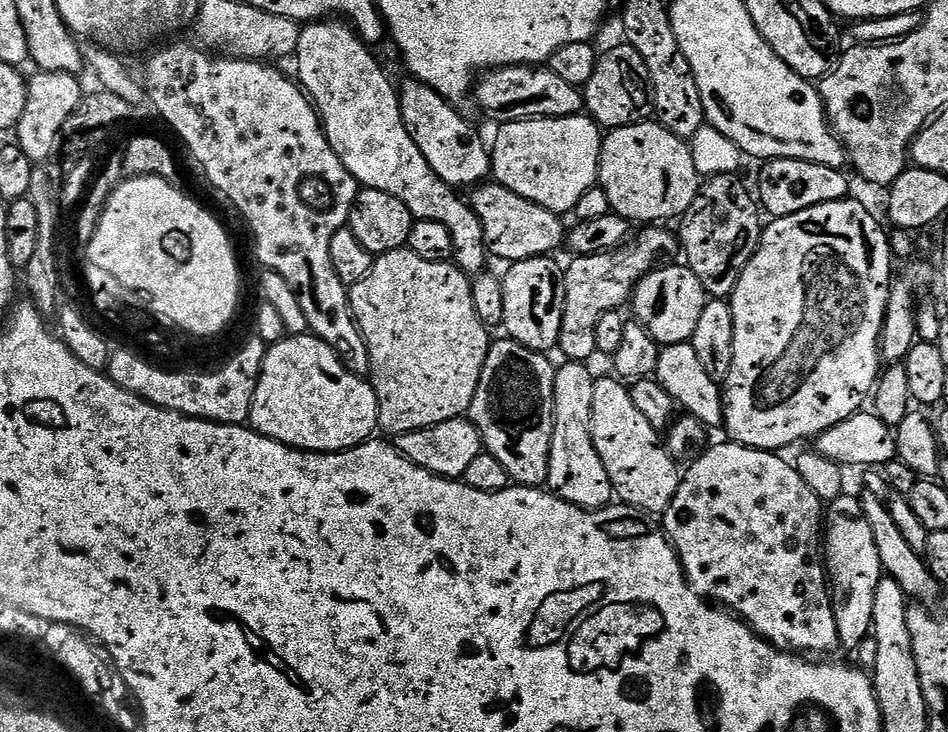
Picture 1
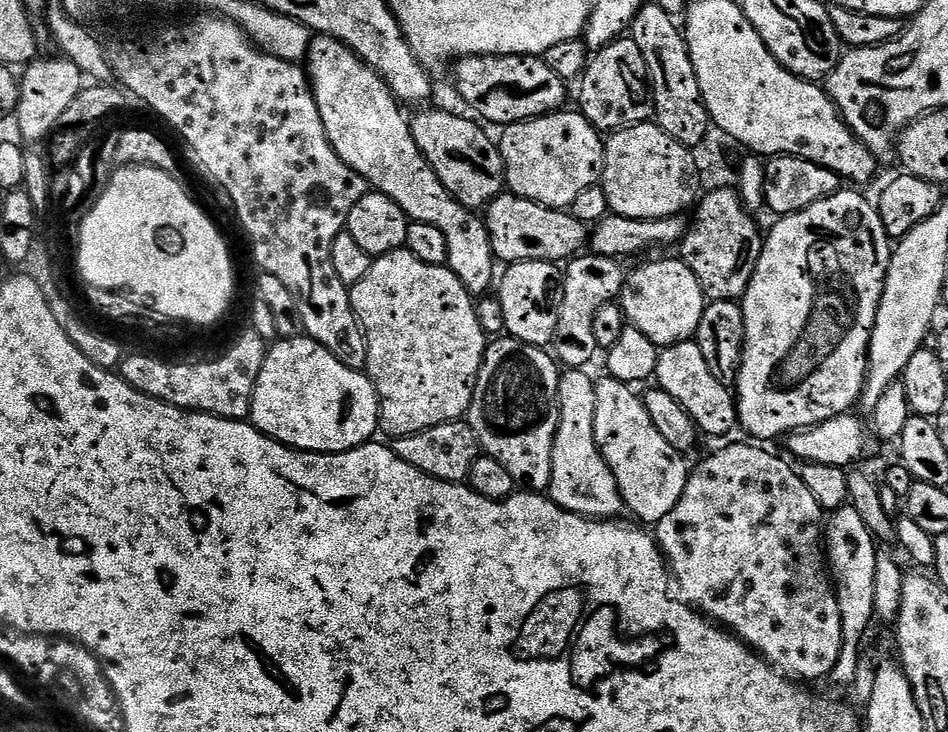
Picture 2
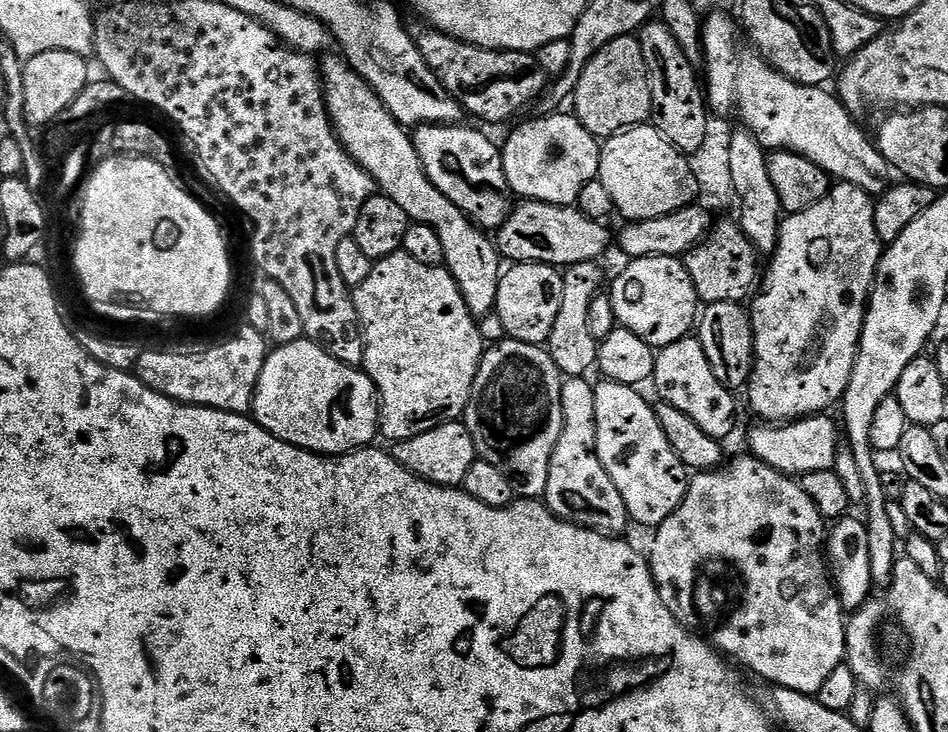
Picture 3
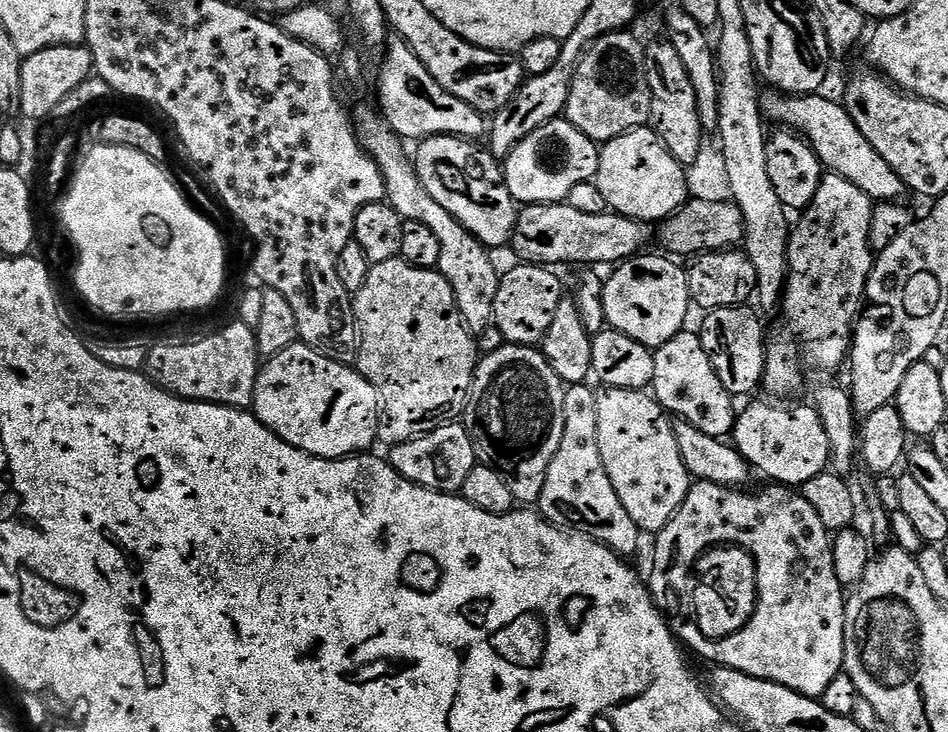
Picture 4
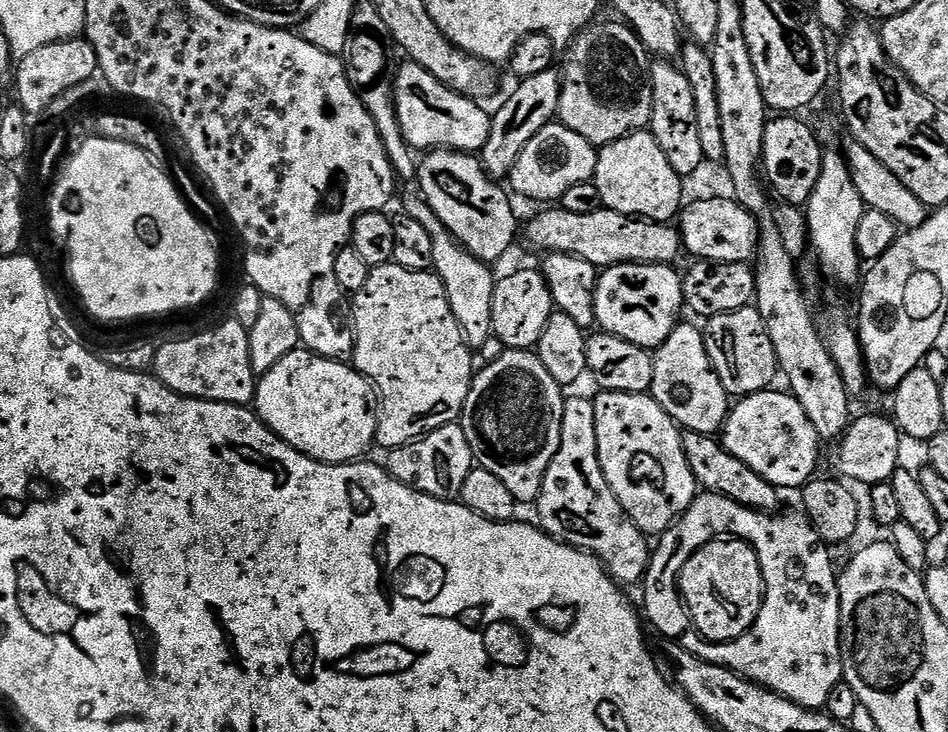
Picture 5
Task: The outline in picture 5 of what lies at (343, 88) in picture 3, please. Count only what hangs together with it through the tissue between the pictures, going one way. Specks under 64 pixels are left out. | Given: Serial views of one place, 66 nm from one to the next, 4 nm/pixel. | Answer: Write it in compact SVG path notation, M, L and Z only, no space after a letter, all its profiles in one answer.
M422 198L415 199L409 202L406 215L422 222L422 226L426 226L430 239L434 241L432 268L446 290L446 298L450 298L450 310L454 310L454 318L458 318L458 326L462 330L468 347L479 350L486 342L486 338L492 336L494 318L490 318L490 313L494 311L494 286L497 277L492 276L493 269L489 265L474 258L474 254L470 254L470 250L466 250L454 239L450 230L446 230L446 226L438 218L438 214L434 214L434 210L430 210L426 201Z

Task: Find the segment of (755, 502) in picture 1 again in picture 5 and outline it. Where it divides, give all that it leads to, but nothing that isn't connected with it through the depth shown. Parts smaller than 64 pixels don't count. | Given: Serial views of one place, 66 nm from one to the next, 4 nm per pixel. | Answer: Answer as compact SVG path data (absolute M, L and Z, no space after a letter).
M701 491L697 500L679 516L675 524L670 525L659 537L660 545L658 545L657 548L655 545L655 547L651 549L648 569L645 570L642 581L642 589L644 588L644 608L642 607L642 616L649 625L652 623L653 626L664 635L664 638L680 638L680 635L686 630L689 631L690 628L689 614L685 608L684 599L680 595L680 571L700 547L706 546L706 544L710 543L712 540L720 539L716 535L716 532L720 532L724 538L744 540L757 552L758 562L761 563L761 572L764 575L764 600L760 613L757 616L757 620L753 623L752 628L746 630L746 632L735 641L727 644L705 643L703 645L704 649L702 649L702 655L704 659L711 662L711 664L723 664L724 667L730 669L731 672L736 672L739 676L745 676L745 678L752 680L755 684L761 684L763 688L769 688L771 692L777 692L779 696L786 697L787 700L794 702L798 706L820 710L827 705L830 694L834 694L834 690L842 683L844 678L844 663L842 662L842 654L840 653L840 581L838 579L838 568L832 565L832 556L828 553L831 552L829 545L825 544L823 538L814 530L814 526L808 520L807 516L804 515L803 511L796 510L796 512L786 513L785 516L780 515L781 514L756 512L753 508L742 506L722 494Z

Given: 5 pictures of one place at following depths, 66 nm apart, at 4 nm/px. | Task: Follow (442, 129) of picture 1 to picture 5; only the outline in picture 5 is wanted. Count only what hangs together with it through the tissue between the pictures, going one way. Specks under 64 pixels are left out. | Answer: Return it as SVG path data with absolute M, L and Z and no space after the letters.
M437 148L429 151L425 156L428 157L425 160L423 157L418 164L419 195L430 206L430 210L434 210L434 214L438 214L438 218L446 226L446 230L450 230L450 234L462 247L470 250L470 254L474 254L474 258L484 261L485 264L495 265L495 260L502 259L511 250L516 236L518 240L516 212L512 209L513 197L507 191L504 193L500 189L503 187L488 175L479 155L454 152L451 148Z

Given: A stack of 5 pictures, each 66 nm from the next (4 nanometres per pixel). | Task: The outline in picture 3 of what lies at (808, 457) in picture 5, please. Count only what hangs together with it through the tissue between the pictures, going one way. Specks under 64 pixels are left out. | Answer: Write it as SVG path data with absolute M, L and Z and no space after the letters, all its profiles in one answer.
M821 414L805 416L802 420L757 423L757 428L748 436L748 444L752 447L749 448L751 455L793 478L814 474L814 470L833 470L836 466L838 424L830 417L831 415Z

